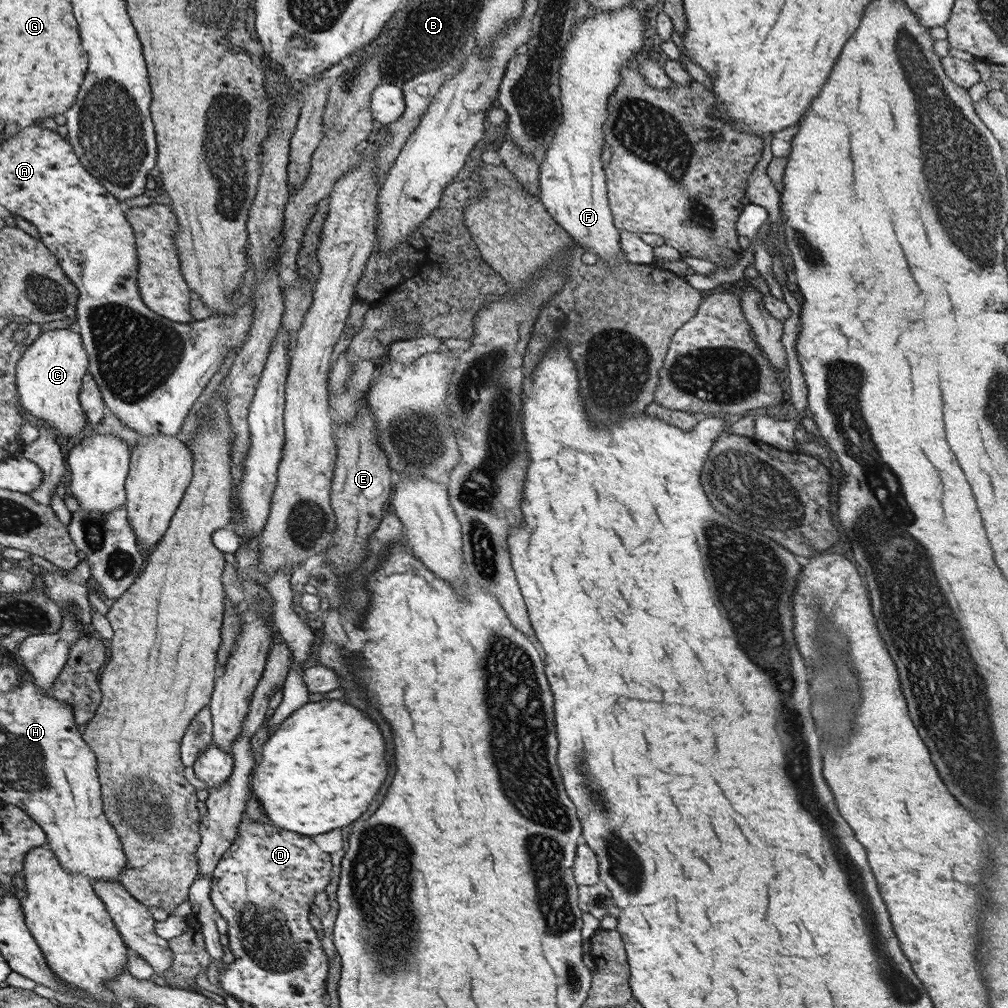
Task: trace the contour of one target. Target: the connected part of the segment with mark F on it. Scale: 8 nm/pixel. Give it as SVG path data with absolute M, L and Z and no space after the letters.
M628 3L627 6L613 12L594 12L586 16L580 23L575 23L570 29L570 38L562 48L560 55L560 92L562 92L562 121L554 131L554 137L547 148L546 156L539 172L539 199L550 213L578 244L586 250L598 255L598 259L606 259L618 263L617 254L622 254L620 230L615 227L613 216L607 198L606 175L604 164L600 159L602 148L607 146L604 140L604 122L607 120L608 98L616 92L618 84L622 84L620 70L634 62L644 52L644 23L646 17Z

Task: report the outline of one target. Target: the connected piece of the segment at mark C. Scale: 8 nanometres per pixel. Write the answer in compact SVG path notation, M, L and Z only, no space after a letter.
M64 328L40 334L24 351L16 367L16 386L22 408L26 408L32 418L44 420L46 426L54 428L62 438L78 438L87 422L79 394L88 365L88 355L80 333Z

